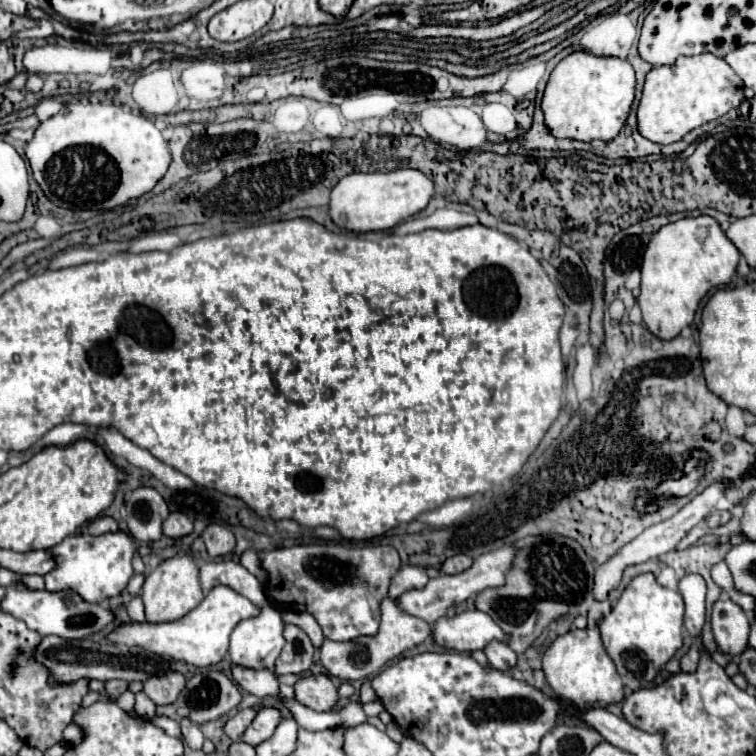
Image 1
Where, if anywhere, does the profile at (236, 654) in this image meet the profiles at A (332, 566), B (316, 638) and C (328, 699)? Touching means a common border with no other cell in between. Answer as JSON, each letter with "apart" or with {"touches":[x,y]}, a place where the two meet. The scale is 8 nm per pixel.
{"A":{"touches":[275,606]},"B":{"touches":[282,618]},"C":"apart"}

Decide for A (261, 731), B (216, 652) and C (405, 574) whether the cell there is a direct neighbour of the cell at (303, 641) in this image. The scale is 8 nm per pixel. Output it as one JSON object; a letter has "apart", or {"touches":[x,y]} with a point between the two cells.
{"A":"apart","B":"apart","C":"apart"}

